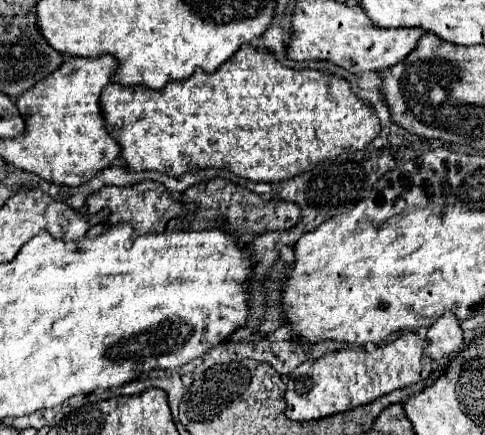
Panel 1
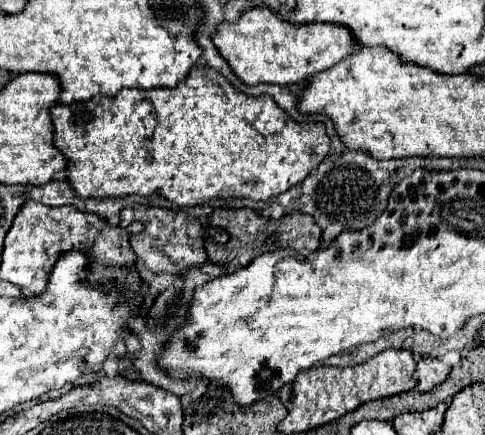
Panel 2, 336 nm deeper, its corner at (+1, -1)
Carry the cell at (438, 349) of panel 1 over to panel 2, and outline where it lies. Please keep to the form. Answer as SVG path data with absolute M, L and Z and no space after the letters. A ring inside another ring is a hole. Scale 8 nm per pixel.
M423 357L417 363L417 369L413 373L415 381L417 381L417 391L425 393L431 391L435 385L439 385L441 381L445 381L445 377L449 375L449 365L445 365L441 359L435 357Z

